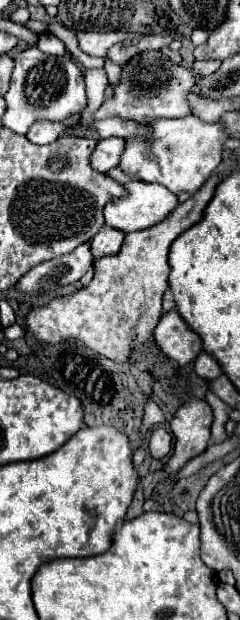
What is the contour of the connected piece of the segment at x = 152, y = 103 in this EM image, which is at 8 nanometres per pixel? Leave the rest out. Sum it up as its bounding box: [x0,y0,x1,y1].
[92,52,196,120]

